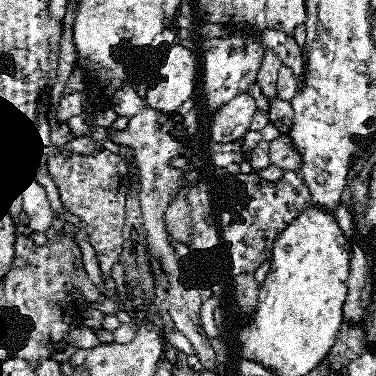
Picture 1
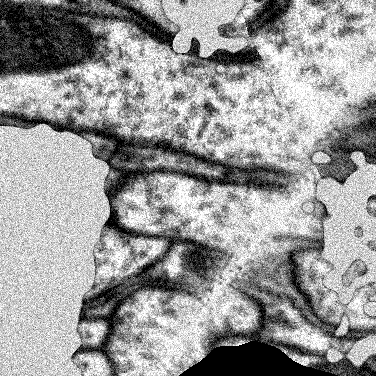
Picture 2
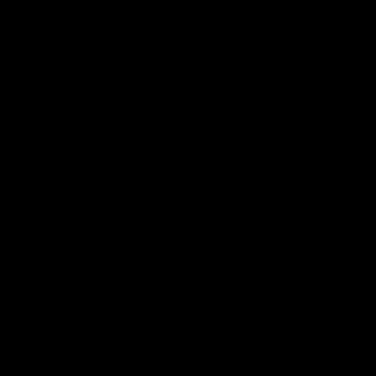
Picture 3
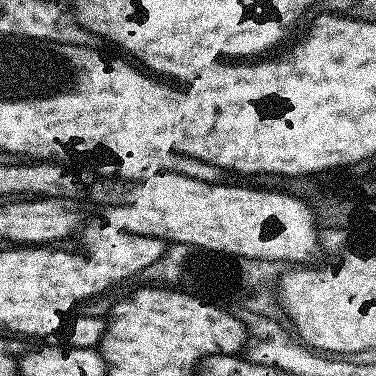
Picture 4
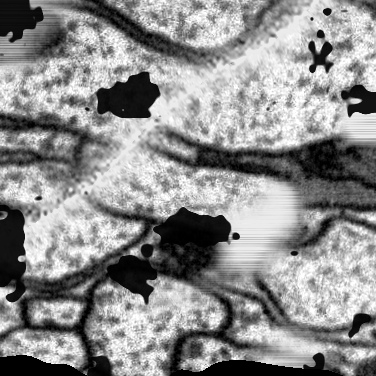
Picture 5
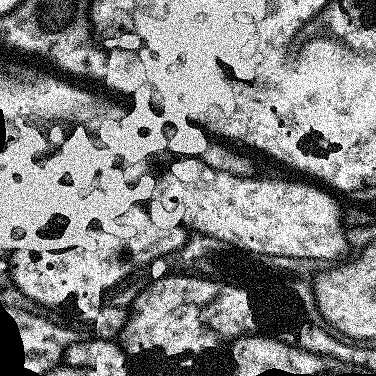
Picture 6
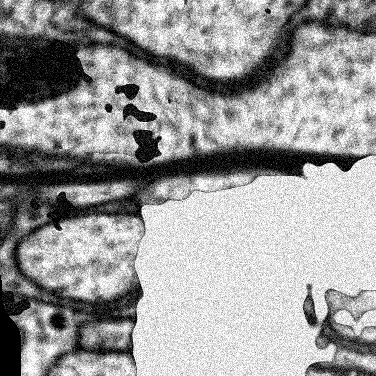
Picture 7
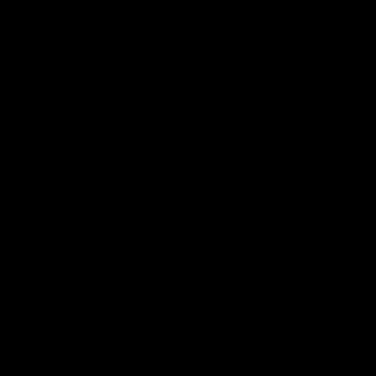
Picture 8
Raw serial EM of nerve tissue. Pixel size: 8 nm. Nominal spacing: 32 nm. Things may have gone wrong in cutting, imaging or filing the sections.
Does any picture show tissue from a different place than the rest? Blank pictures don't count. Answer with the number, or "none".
1

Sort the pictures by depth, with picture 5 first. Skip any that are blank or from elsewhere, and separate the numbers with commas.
5, 4, 2, 7, 6

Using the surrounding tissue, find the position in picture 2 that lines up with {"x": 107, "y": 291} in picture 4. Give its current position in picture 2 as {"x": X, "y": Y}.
{"x": 107, "y": 292}

